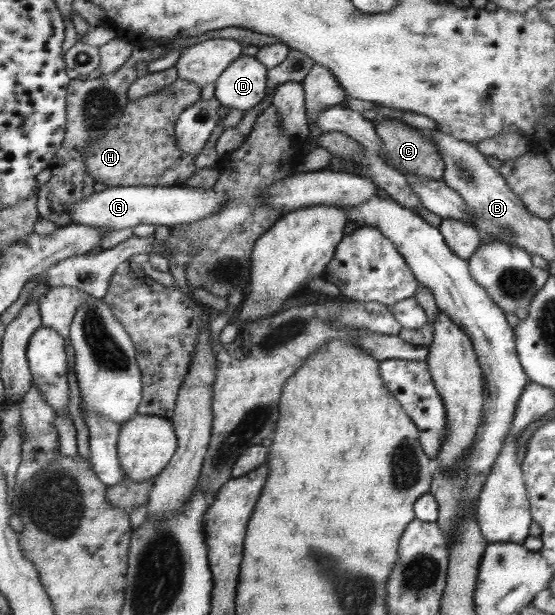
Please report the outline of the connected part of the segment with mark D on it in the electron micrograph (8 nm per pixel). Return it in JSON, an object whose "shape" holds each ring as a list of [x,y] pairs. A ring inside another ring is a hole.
{"shape":[[[241,54],[214,82],[214,97],[227,109],[248,111],[265,96],[267,72],[254,56]]]}

